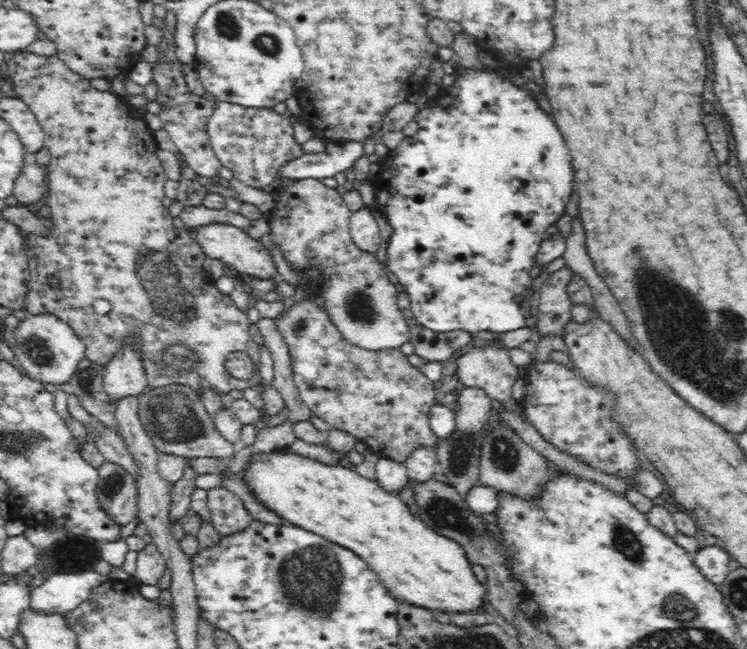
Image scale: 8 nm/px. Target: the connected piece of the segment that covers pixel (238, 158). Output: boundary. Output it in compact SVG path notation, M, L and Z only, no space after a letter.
M219 101L207 123L211 147L220 162L232 171L233 177L252 188L270 184L278 168L288 160L302 156L302 147L294 140L293 124L270 108L245 107Z

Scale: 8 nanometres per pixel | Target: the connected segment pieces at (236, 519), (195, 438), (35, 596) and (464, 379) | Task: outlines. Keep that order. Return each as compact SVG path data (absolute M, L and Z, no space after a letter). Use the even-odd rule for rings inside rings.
M224 487L208 490L207 506L213 528L222 535L245 530L252 518L243 501Z
M170 382L162 387L148 388L138 397L138 418L146 432L150 432L152 444L162 453L192 457L226 458L234 456L238 446L226 440L216 428L213 415L202 404L197 390L188 384Z
M96 571L53 573L31 590L30 605L37 612L66 614L74 612L90 596L90 590L109 578Z
M493 345L470 349L457 358L457 365L459 382L462 382L464 386L481 388L492 400L505 404L512 398L512 386L521 377L517 367L510 361L507 349L500 349Z

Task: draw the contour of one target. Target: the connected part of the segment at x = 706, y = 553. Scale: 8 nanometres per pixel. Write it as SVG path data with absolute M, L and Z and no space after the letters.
M716 545L698 549L693 553L692 559L702 575L717 586L729 572L728 561L731 556L722 546Z

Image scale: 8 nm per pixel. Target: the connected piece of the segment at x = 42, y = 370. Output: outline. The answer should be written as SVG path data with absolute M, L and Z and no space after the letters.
M49 312L30 314L19 322L15 330L16 342L13 352L27 376L40 382L50 384L64 384L76 372L79 362L85 359L86 345L81 341L81 336L65 321Z

